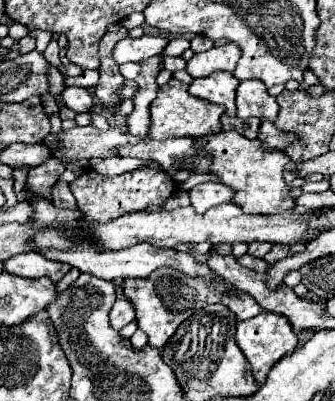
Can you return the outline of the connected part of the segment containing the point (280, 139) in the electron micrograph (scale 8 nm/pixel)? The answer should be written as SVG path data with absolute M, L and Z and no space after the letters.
M265 119L262 121L260 131L258 131L258 139L266 143L266 147L286 147L298 141L296 133L286 133L275 127L273 122Z

